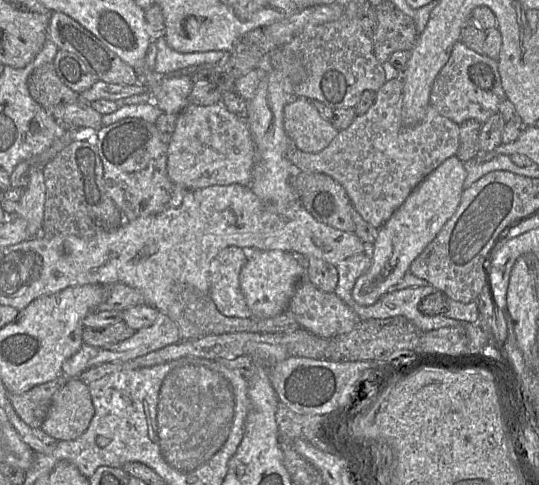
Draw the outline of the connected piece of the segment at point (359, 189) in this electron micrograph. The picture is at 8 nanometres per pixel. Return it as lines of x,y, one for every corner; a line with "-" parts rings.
399,75
376,92
375,101
363,115
356,115
351,125
338,132
332,142
322,151
307,153
292,142
287,158
298,171
323,173
340,183
345,189
354,209
371,226
379,229
406,200
413,189
459,148
460,125
440,115
429,104
424,119
414,126
404,126
401,119
403,104
403,80

